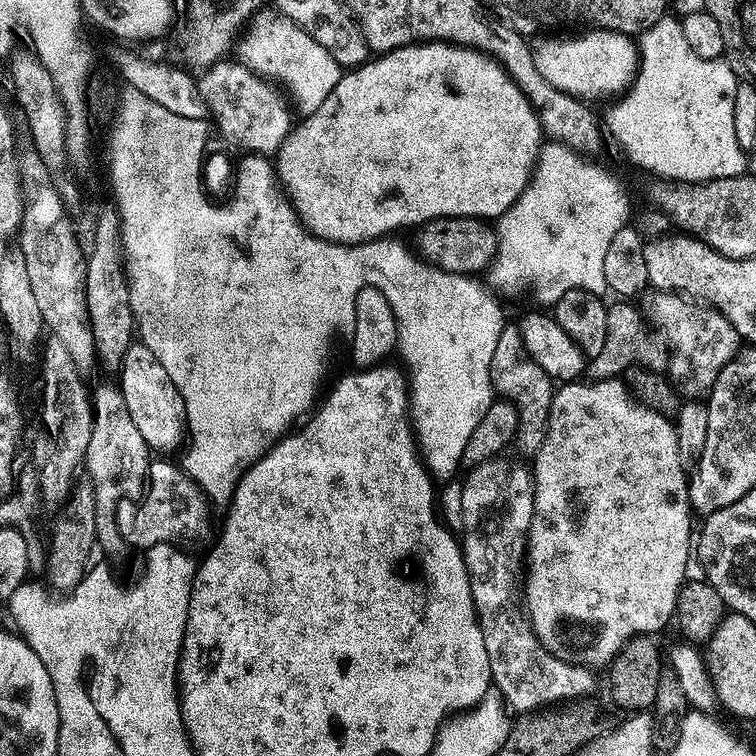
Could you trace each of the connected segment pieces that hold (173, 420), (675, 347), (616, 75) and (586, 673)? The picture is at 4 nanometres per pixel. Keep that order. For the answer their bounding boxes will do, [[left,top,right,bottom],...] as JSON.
[[118,342,189,454],[638,290,742,398],[531,30,638,102],[460,458,596,710]]

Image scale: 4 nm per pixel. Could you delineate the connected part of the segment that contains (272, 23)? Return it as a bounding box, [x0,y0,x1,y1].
[238,10,342,113]

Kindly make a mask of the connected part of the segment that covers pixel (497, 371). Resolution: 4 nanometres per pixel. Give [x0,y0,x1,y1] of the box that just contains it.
[490,326,554,458]

